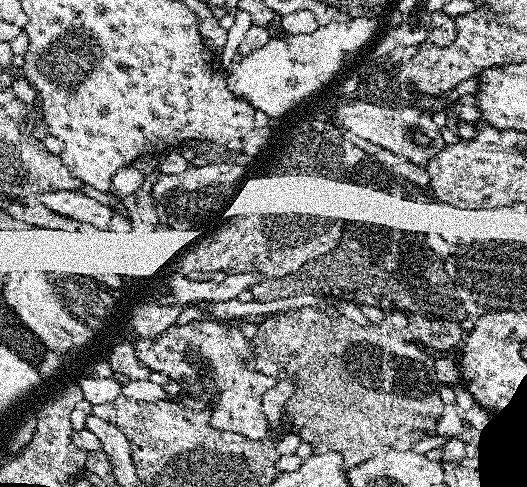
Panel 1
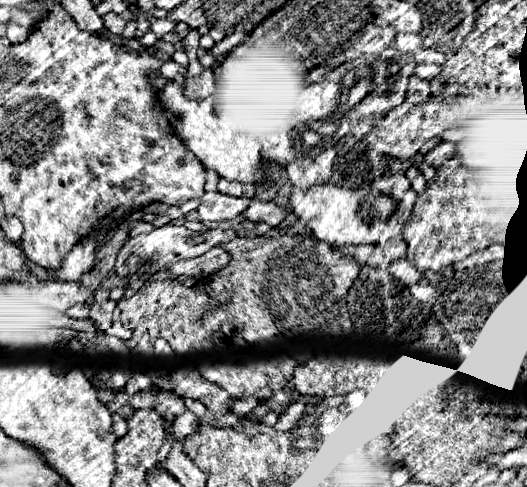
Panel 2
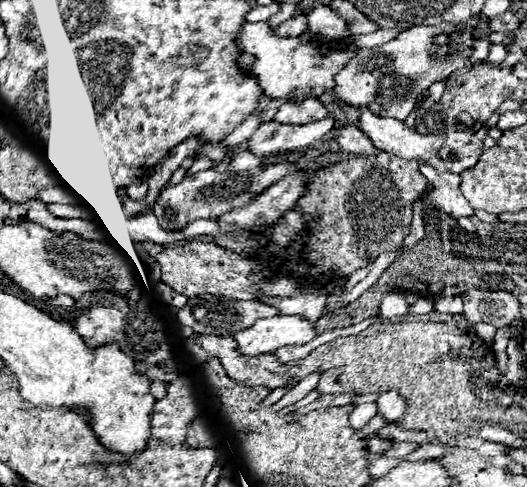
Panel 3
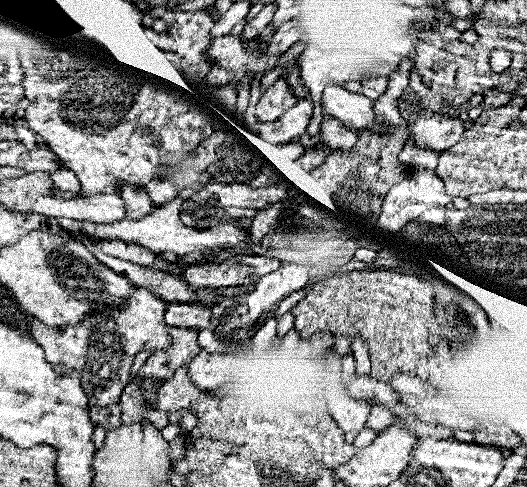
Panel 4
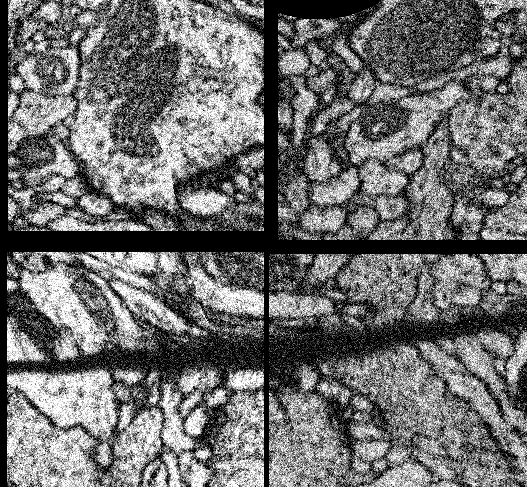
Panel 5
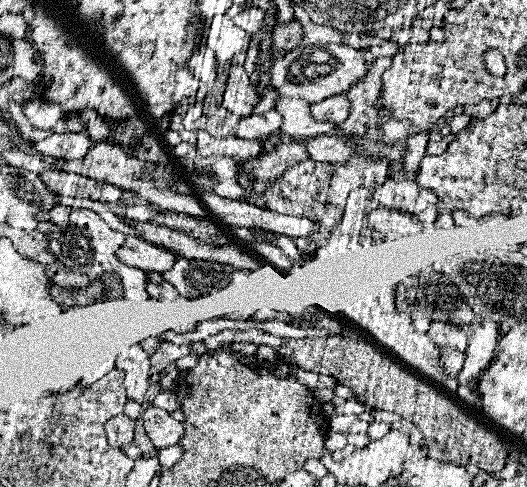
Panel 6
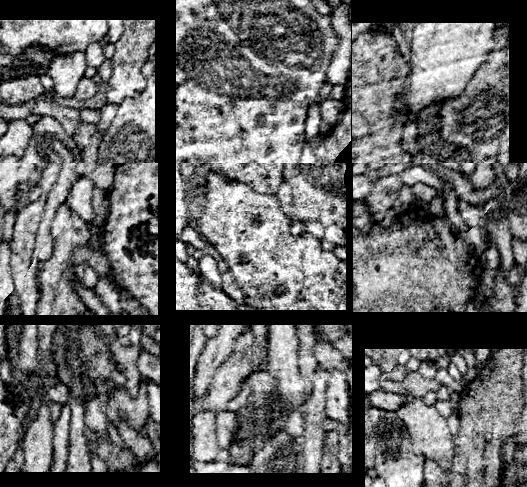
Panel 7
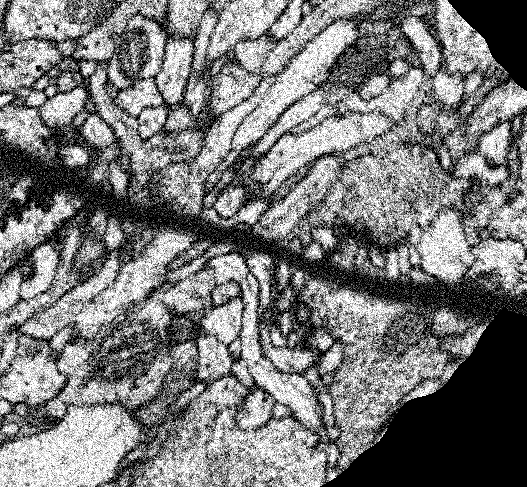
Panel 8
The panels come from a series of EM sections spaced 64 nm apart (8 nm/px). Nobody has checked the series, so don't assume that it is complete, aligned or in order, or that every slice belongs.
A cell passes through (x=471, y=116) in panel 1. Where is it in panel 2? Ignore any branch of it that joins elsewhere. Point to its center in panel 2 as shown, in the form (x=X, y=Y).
(x=442, y=152)

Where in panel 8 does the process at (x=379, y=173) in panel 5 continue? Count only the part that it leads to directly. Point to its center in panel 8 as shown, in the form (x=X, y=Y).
(x=140, y=96)

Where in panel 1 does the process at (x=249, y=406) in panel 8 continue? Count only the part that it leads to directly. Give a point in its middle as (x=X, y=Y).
(x=86, y=441)

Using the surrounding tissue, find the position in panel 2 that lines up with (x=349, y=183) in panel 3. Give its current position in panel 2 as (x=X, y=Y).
(x=275, y=263)

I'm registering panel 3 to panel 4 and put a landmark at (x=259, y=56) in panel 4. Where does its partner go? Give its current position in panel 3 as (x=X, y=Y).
(x=294, y=60)

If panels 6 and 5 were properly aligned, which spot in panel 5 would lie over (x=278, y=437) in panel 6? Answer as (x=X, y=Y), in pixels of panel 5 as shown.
(x=318, y=482)

